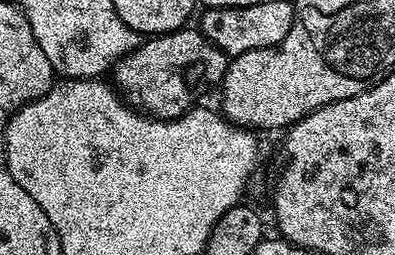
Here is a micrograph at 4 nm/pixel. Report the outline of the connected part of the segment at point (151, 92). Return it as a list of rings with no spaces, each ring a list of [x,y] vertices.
[[[182,27],[168,35],[153,35],[142,42],[138,49],[120,57],[112,66],[112,84],[120,94],[126,105],[159,121],[176,121],[178,117],[188,113],[194,108],[197,96],[204,89],[218,84],[220,78],[225,76],[225,69],[229,66],[230,58],[221,49],[215,49],[213,44],[205,38],[196,28]]]

